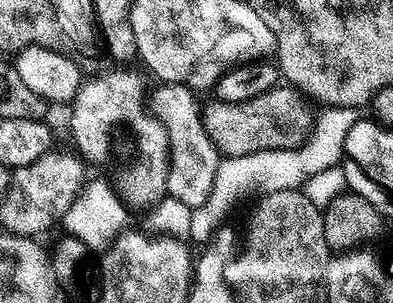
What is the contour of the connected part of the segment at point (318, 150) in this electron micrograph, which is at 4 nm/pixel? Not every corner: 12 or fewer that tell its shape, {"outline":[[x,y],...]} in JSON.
{"outline":[[327,107],[301,146],[223,157],[189,239],[210,239],[242,199],[299,189],[337,165],[360,120]]}

